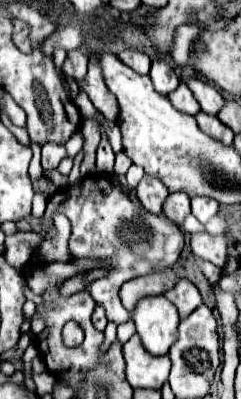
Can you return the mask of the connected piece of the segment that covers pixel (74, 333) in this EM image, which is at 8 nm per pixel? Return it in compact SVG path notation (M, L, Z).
M68 322L62 330L62 338L68 346L80 346L84 342L84 330L76 322Z

